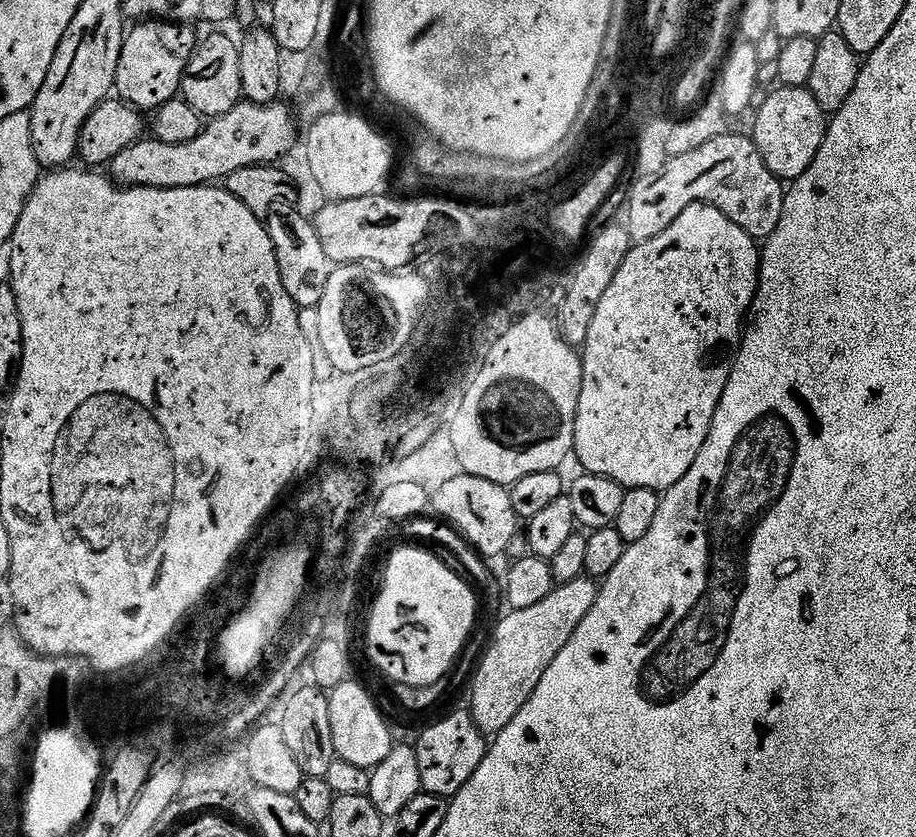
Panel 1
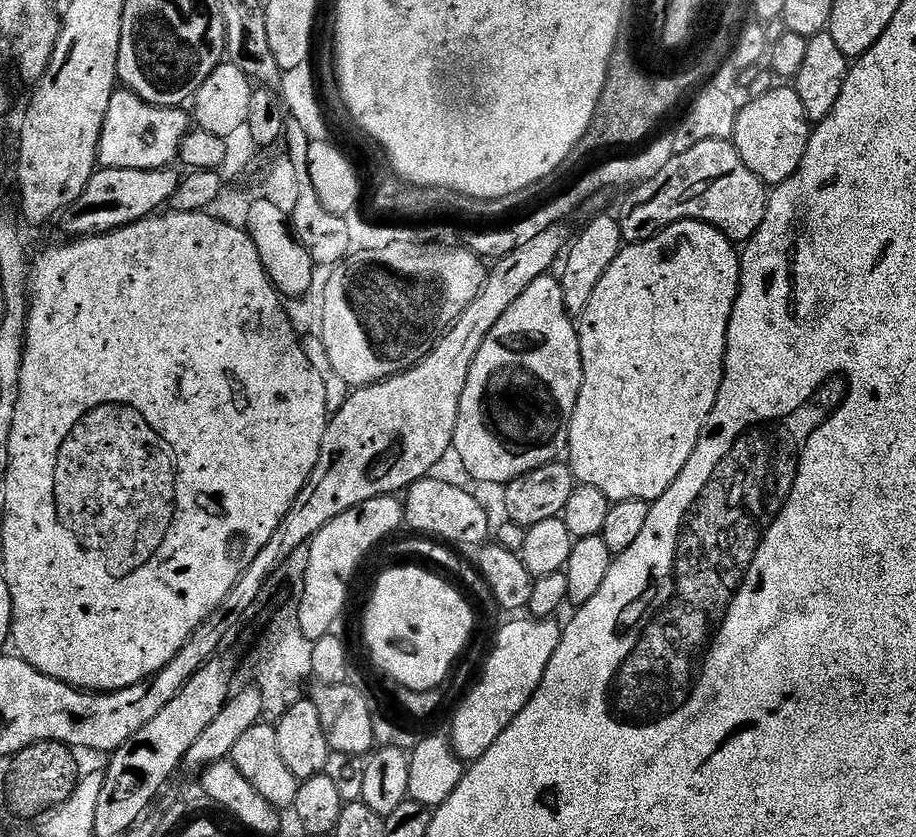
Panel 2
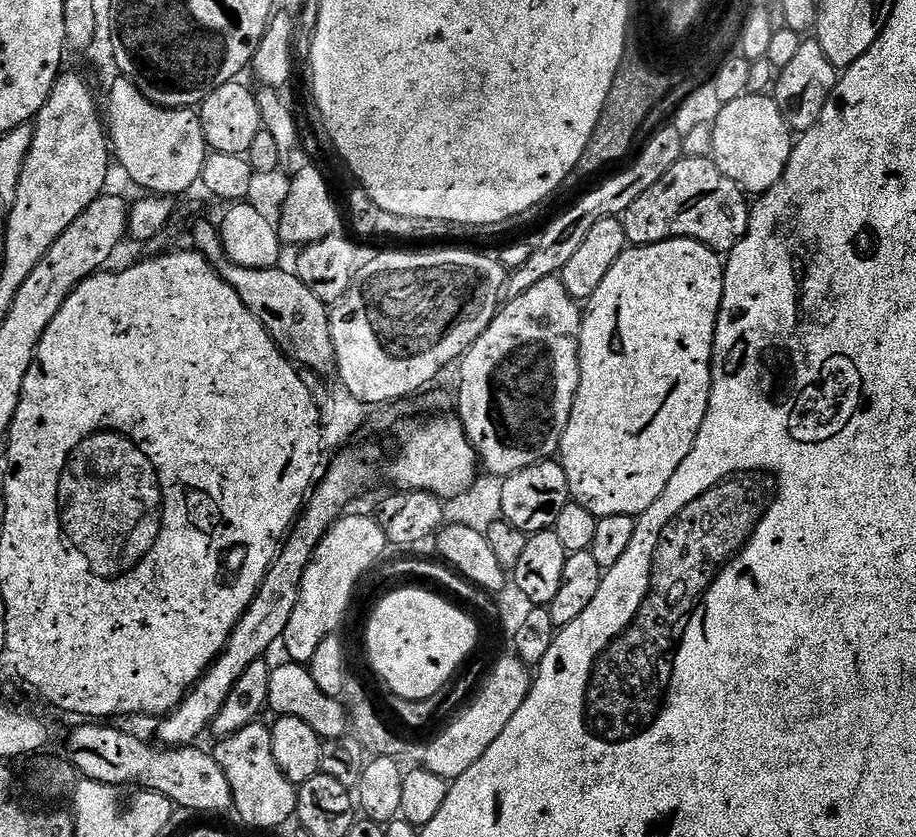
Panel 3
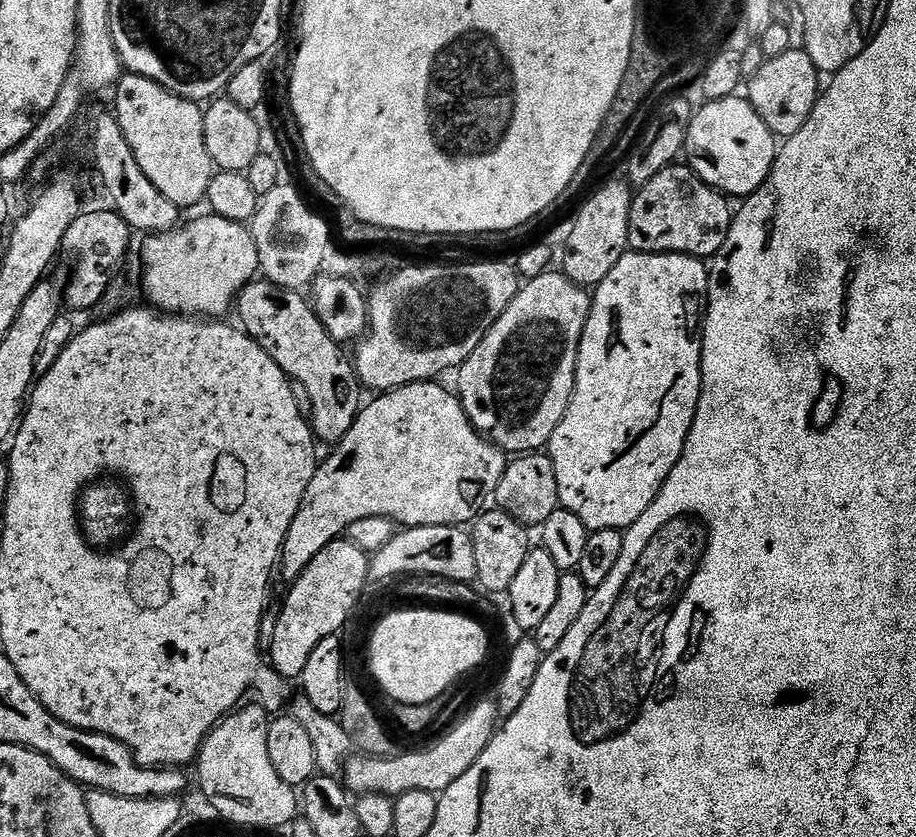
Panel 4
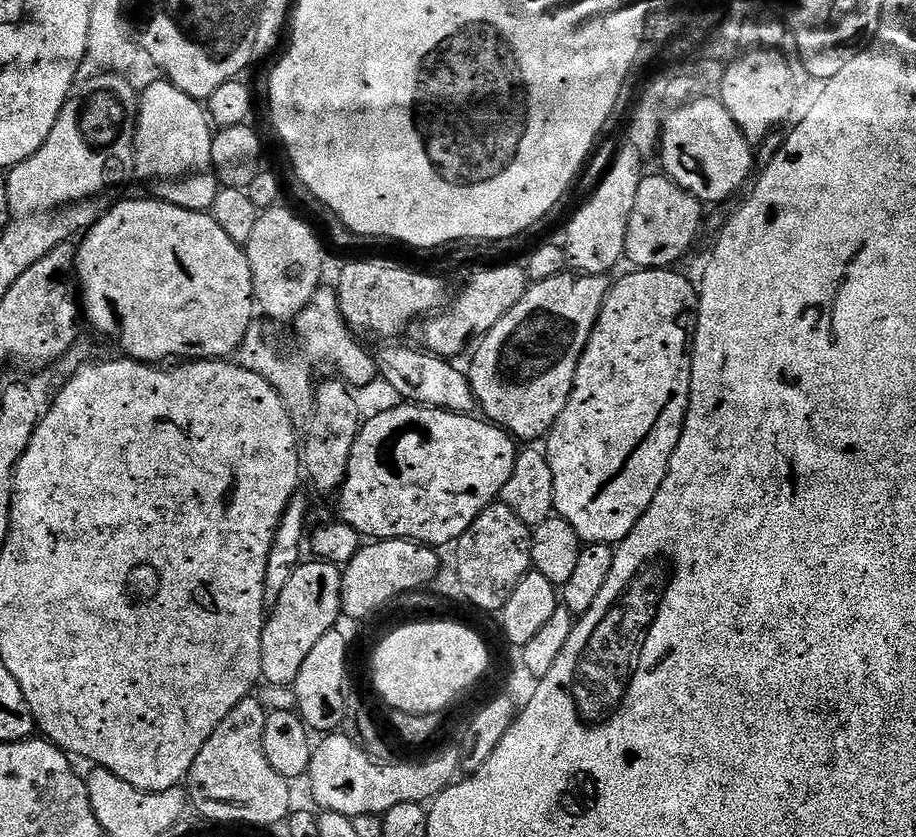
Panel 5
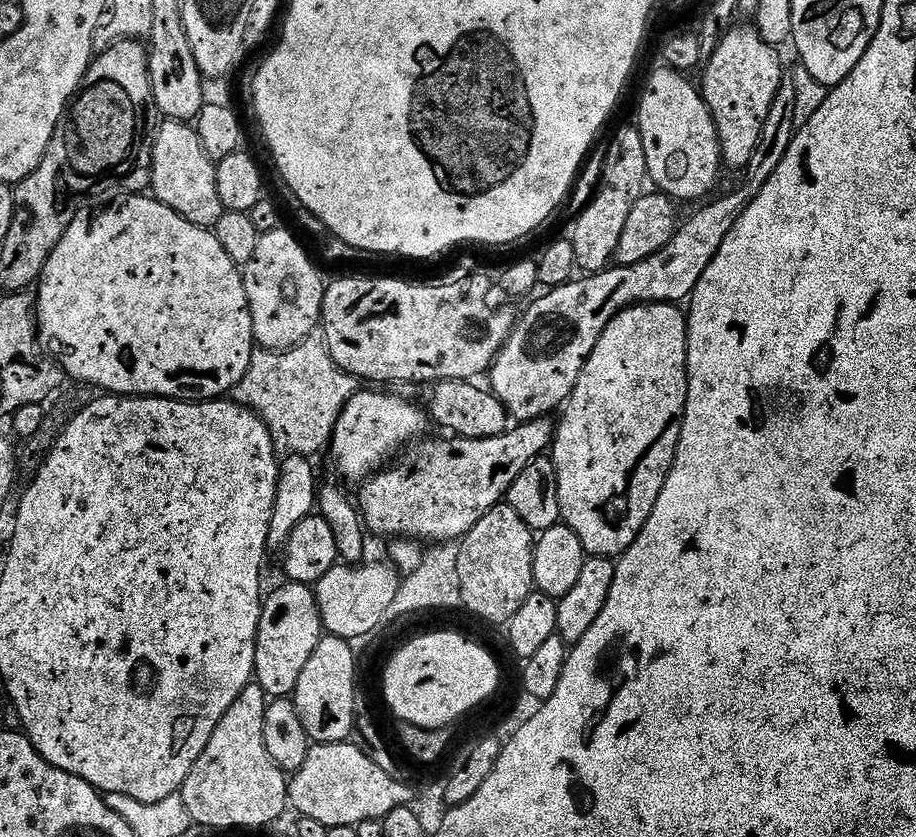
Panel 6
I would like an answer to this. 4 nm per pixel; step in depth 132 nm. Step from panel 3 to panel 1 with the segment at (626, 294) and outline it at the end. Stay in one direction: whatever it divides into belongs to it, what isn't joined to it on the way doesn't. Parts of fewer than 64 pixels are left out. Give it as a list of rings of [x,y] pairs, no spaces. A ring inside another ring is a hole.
[[[695,204],[686,206],[678,218],[662,234],[649,240],[639,241],[630,250],[630,254],[618,266],[618,274],[614,274],[614,282],[606,286],[606,294],[602,294],[602,302],[598,302],[598,311],[594,313],[594,322],[590,322],[586,342],[582,349],[582,394],[578,398],[576,425],[574,426],[575,459],[580,459],[584,472],[593,472],[611,480],[617,480],[625,489],[655,488],[667,490],[673,488],[682,478],[686,478],[686,470],[694,466],[694,458],[698,458],[698,450],[706,442],[710,434],[710,426],[714,422],[714,414],[718,410],[718,402],[722,398],[722,390],[726,390],[726,382],[730,378],[732,362],[736,359],[740,347],[742,333],[746,328],[746,317],[751,313],[752,303],[760,281],[761,245],[742,226],[738,226],[722,210],[712,204]]]

